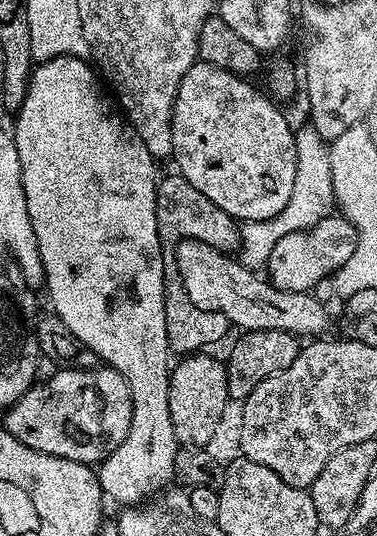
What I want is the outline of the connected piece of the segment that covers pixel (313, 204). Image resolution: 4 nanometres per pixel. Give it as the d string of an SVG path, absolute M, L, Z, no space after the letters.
M312 125L298 127L294 140L298 148L298 168L296 169L296 185L292 185L292 197L288 197L288 205L276 217L264 221L246 221L241 224L242 242L240 244L240 261L246 267L265 268L272 249L276 249L276 241L280 237L288 237L288 233L307 231L315 227L321 219L327 219L335 210L332 165L329 164L330 149L327 140L316 133Z

